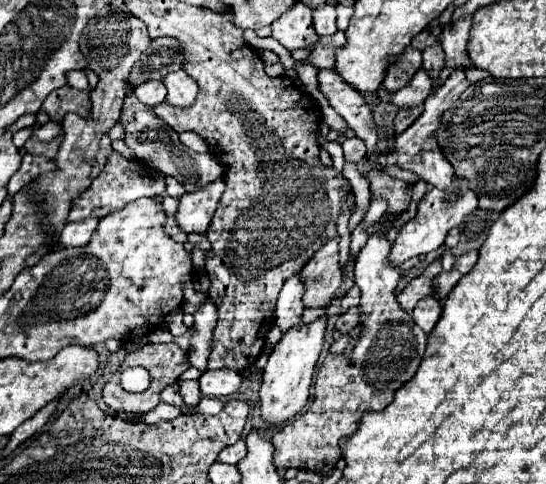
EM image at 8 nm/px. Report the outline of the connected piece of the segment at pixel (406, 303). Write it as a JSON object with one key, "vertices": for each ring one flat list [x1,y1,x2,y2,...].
{"vertices":[[435,259,433,265,429,265,425,269,425,273,421,273,419,277,415,277,405,289,403,293,399,293,399,303,403,305,403,309,407,309,407,313,411,313,417,305,417,301,435,295,435,285,433,279,441,273,441,259]]}

